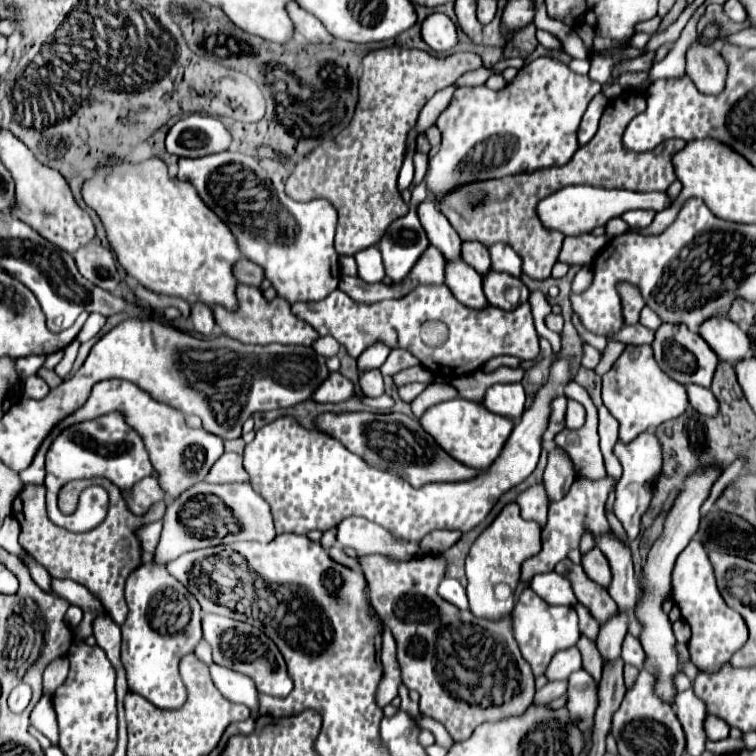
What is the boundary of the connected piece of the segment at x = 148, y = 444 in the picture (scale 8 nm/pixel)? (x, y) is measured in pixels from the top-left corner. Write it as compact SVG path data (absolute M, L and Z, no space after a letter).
M121 379L99 381L93 387L87 403L77 413L67 417L63 423L65 427L71 427L71 425L101 417L111 411L121 411L125 415L125 423L129 423L129 427L133 427L141 435L145 449L149 453L151 465L159 473L157 481L161 483L161 489L171 501L177 499L177 495L181 495L189 487L193 487L193 483L203 481L209 469L213 467L213 463L223 455L223 441L219 437L203 429L187 427L181 411L171 409L163 403L157 403L131 381L121 381Z

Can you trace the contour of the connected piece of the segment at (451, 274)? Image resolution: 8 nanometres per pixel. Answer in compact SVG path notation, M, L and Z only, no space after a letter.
M457 259L457 263L447 263L445 285L467 307L483 309L487 305L481 275L477 275L477 271L473 271L473 267L469 267L463 259Z

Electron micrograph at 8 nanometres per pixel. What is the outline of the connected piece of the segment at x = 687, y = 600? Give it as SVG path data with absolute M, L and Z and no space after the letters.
M691 539L689 545L679 553L675 569L673 569L673 591L671 597L675 605L681 609L683 619L691 627L691 639L687 643L691 661L701 671L717 671L723 663L731 659L735 651L743 647L747 641L747 625L743 617L729 609L723 597L717 591L713 567L709 563L709 557L701 545L701 541Z

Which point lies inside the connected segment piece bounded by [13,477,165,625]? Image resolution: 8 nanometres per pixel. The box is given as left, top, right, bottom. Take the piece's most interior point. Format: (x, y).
(101, 559)

